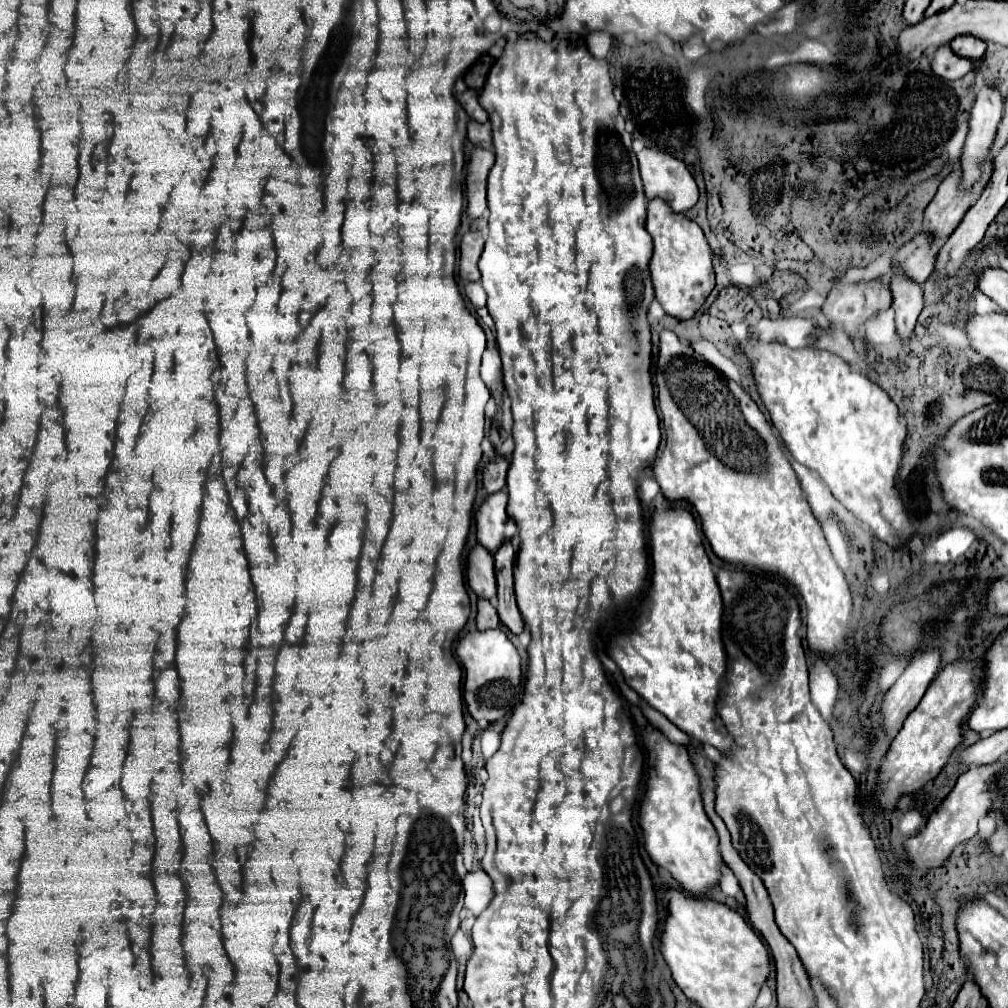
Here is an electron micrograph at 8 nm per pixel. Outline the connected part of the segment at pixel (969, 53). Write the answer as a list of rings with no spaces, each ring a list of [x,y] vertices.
[[[955,36],[951,40],[951,48],[955,54],[963,56],[963,58],[969,58],[969,60],[979,60],[983,54],[985,54],[985,48],[987,44],[975,36]]]

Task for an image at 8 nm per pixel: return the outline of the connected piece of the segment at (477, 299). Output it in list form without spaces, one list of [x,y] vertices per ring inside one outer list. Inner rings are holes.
[[[469,282],[469,284],[465,284],[465,294],[467,294],[467,298],[471,300],[471,304],[475,306],[475,308],[481,308],[481,306],[485,306],[485,290],[483,290],[483,286],[479,284],[479,282]]]

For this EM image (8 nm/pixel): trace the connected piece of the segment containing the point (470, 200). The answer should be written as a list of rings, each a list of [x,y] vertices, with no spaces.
[[[473,148],[467,162],[465,190],[467,190],[467,216],[477,220],[487,210],[487,174],[493,166],[495,154],[485,148]]]

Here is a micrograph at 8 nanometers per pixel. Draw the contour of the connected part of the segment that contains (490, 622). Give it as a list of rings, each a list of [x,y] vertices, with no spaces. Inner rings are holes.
[[[479,600],[477,602],[477,628],[479,630],[489,630],[489,628],[499,628],[499,616],[497,610],[489,600]]]

